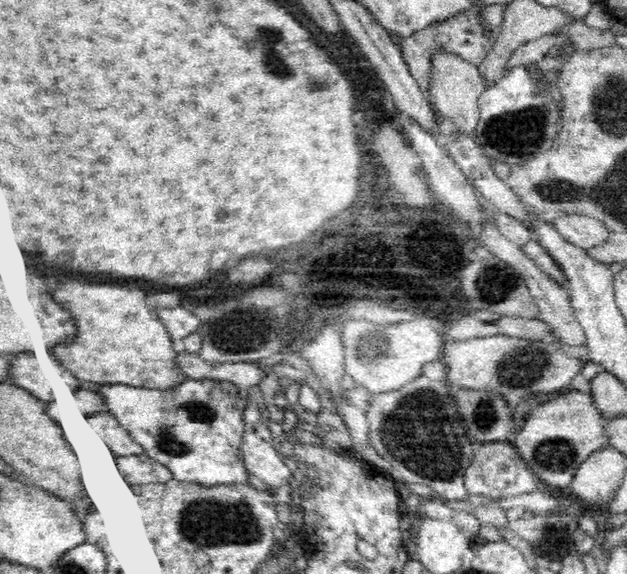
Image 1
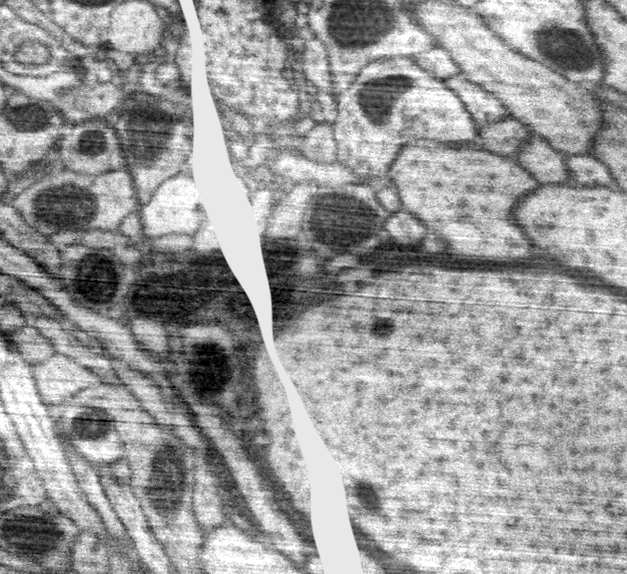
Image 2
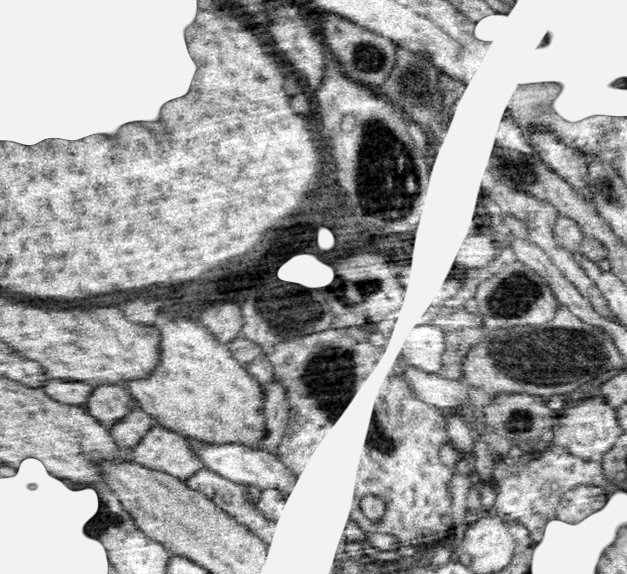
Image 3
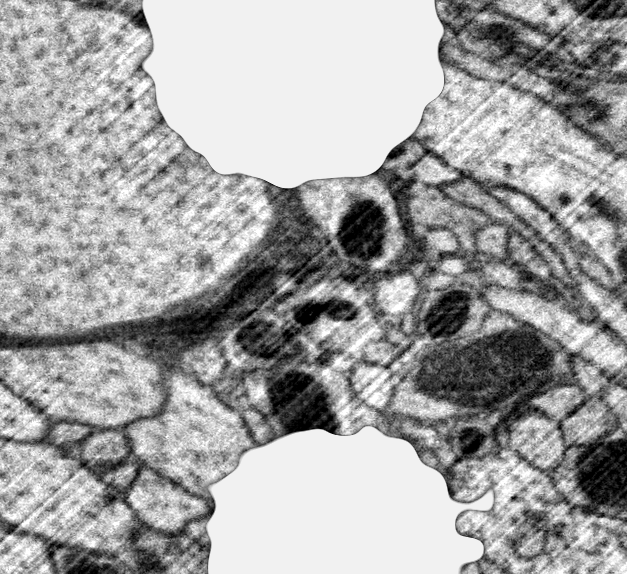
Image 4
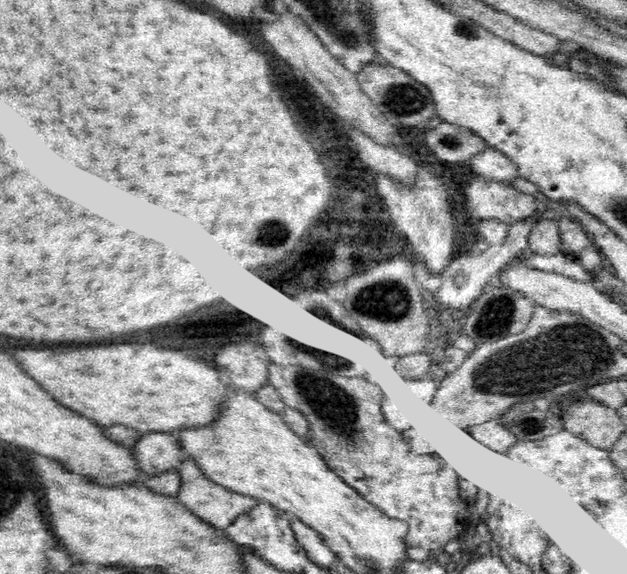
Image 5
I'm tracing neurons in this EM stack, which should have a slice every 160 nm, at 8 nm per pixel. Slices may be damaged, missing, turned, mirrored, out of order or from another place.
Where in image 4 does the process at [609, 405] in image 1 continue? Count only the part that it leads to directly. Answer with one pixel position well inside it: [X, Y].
[556, 403]

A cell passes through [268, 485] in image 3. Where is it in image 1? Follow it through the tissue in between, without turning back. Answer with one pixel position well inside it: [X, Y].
[194, 430]

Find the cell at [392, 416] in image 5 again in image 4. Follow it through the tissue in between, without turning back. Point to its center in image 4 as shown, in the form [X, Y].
[372, 383]

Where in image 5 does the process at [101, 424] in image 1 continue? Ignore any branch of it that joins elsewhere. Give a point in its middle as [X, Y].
[220, 507]

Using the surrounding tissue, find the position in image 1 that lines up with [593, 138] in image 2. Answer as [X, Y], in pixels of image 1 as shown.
[0, 409]

